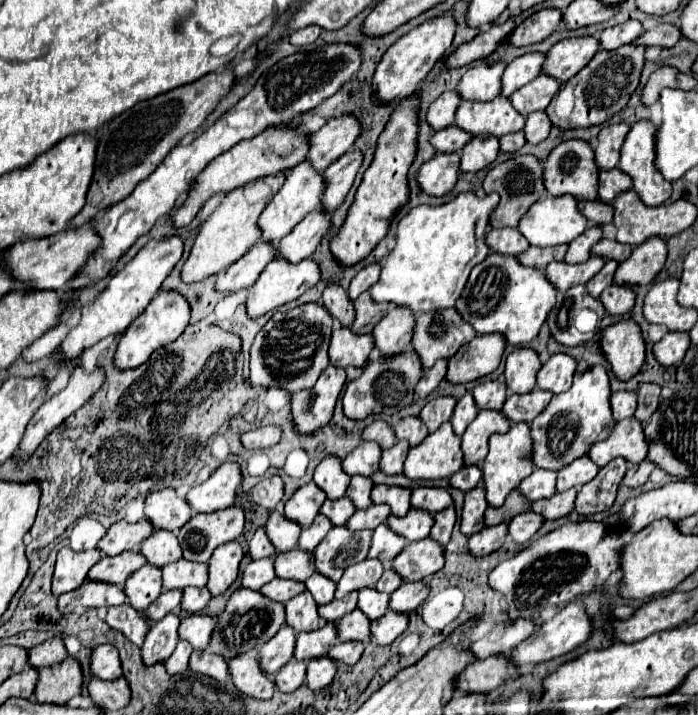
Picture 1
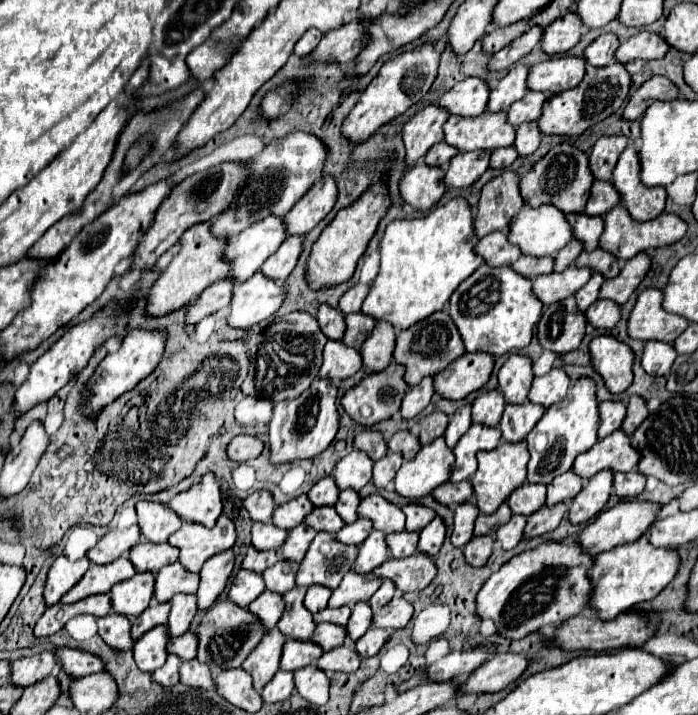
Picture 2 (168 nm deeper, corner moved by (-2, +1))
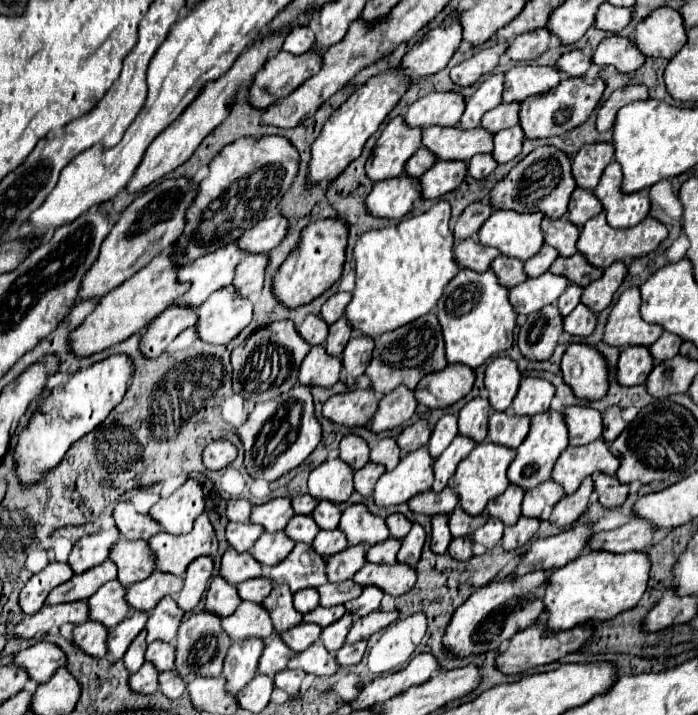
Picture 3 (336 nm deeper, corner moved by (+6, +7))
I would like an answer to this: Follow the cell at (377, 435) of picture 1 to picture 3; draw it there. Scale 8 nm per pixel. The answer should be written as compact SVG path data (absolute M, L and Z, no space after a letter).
M346 434L340 442L340 458L350 462L350 466L354 470L360 470L362 466L366 466L366 462L370 460L370 448L368 442L358 436L358 434Z

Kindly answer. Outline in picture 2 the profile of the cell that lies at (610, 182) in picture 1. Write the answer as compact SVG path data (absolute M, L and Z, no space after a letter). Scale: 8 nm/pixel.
M596 180L594 186L592 186L590 200L588 200L586 208L584 208L584 214L588 214L588 216L604 216L606 212L610 212L618 204L620 204L620 194L614 190L614 186L610 182Z

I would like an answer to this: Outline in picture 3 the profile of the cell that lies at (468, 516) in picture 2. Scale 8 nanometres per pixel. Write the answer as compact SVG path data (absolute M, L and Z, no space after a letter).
M448 514L434 516L432 518L432 544L430 544L430 548L436 554L446 554L450 542L452 542L452 534L448 528Z

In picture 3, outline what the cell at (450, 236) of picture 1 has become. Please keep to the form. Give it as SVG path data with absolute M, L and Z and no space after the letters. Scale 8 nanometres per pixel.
M438 200L428 212L398 222L396 226L362 234L354 248L356 286L346 318L354 330L380 336L430 312L440 300L446 284L458 274L454 258L454 234L450 230L450 204Z

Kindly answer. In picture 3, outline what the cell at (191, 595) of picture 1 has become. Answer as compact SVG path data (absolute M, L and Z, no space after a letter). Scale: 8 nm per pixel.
M164 596L148 618L148 624L146 624L148 638L146 640L148 642L154 642L154 640L174 642L182 616L184 616L184 610L176 604L176 600L170 596Z

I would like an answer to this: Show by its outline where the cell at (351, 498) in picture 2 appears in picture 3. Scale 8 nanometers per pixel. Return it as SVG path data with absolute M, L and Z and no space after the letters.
M322 500L318 504L318 508L312 512L312 516L322 530L334 530L334 528L338 528L342 510L340 510L340 504L336 504L332 500Z

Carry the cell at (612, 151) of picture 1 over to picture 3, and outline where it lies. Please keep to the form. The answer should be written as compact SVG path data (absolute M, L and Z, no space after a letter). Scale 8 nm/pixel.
M594 142L584 146L576 156L572 164L572 174L578 186L594 190L598 186L598 180L604 172L604 168L614 158L614 144L612 142Z

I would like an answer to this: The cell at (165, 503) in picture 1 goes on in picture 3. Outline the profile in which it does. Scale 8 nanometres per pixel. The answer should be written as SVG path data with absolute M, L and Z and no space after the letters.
M130 500L116 504L114 518L116 518L116 526L120 530L120 536L124 536L128 540L148 540L160 532L160 524L154 522L154 518L150 518L148 514L136 512L136 508Z

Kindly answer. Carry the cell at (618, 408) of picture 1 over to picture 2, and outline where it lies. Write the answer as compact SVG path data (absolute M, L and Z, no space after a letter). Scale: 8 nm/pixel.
M602 402L598 406L598 410L600 410L598 440L602 440L622 426L622 420L626 416L626 406L624 406L624 402Z

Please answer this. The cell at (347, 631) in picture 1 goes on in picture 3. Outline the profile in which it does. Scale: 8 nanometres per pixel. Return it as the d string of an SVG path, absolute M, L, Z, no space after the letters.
M302 622L300 626L296 628L290 628L290 632L286 634L280 634L282 640L286 640L286 644L290 648L294 648L296 652L302 652L306 650L310 644L314 644L322 634L322 628L318 624L308 624L308 622Z

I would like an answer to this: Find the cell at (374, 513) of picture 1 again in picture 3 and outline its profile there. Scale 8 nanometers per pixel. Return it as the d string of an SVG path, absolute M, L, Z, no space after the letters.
M334 528L334 530L320 530L318 536L314 538L312 542L314 550L322 556L334 556L338 552L342 552L346 546L348 546L348 540L346 540L346 534L340 530L340 528Z

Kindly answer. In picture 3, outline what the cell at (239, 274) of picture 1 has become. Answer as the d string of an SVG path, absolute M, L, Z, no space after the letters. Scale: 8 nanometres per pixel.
M170 306L166 308L144 332L142 352L148 358L158 358L166 346L188 326L196 324L196 308L190 306Z

